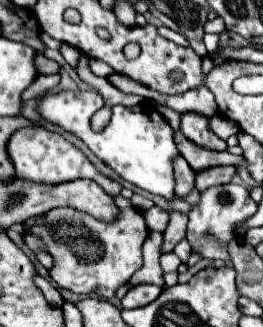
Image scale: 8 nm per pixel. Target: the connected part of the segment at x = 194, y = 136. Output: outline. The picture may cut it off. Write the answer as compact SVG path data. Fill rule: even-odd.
M197 112L181 114L181 132L197 146L203 146L209 150L225 150L225 142L219 140L217 134L211 132L209 118L205 118Z

